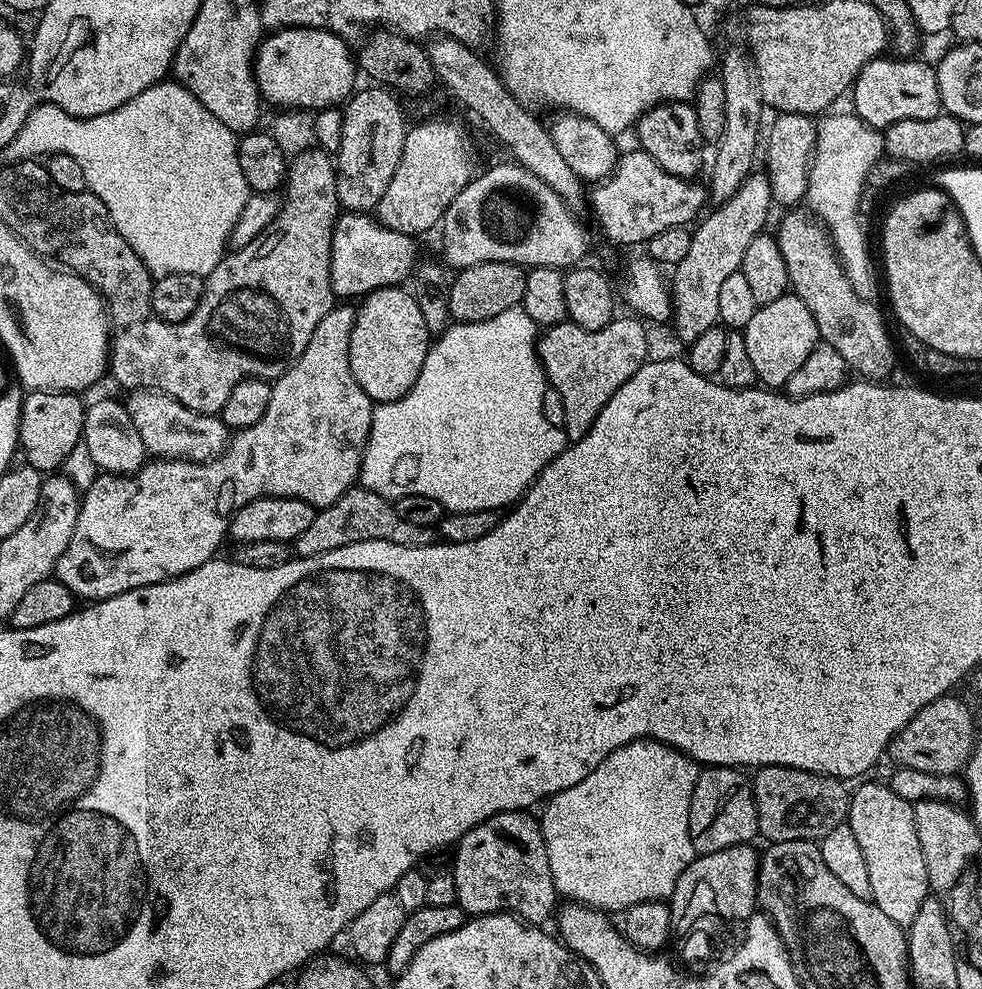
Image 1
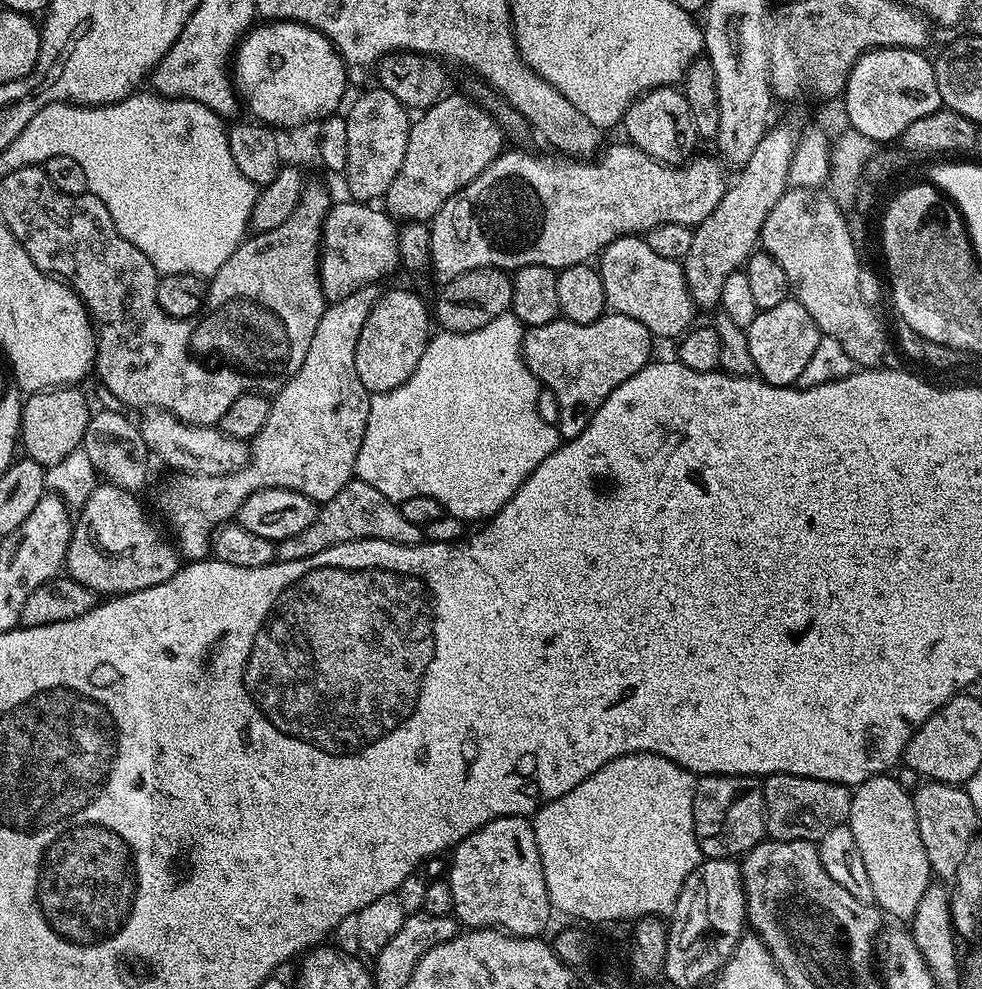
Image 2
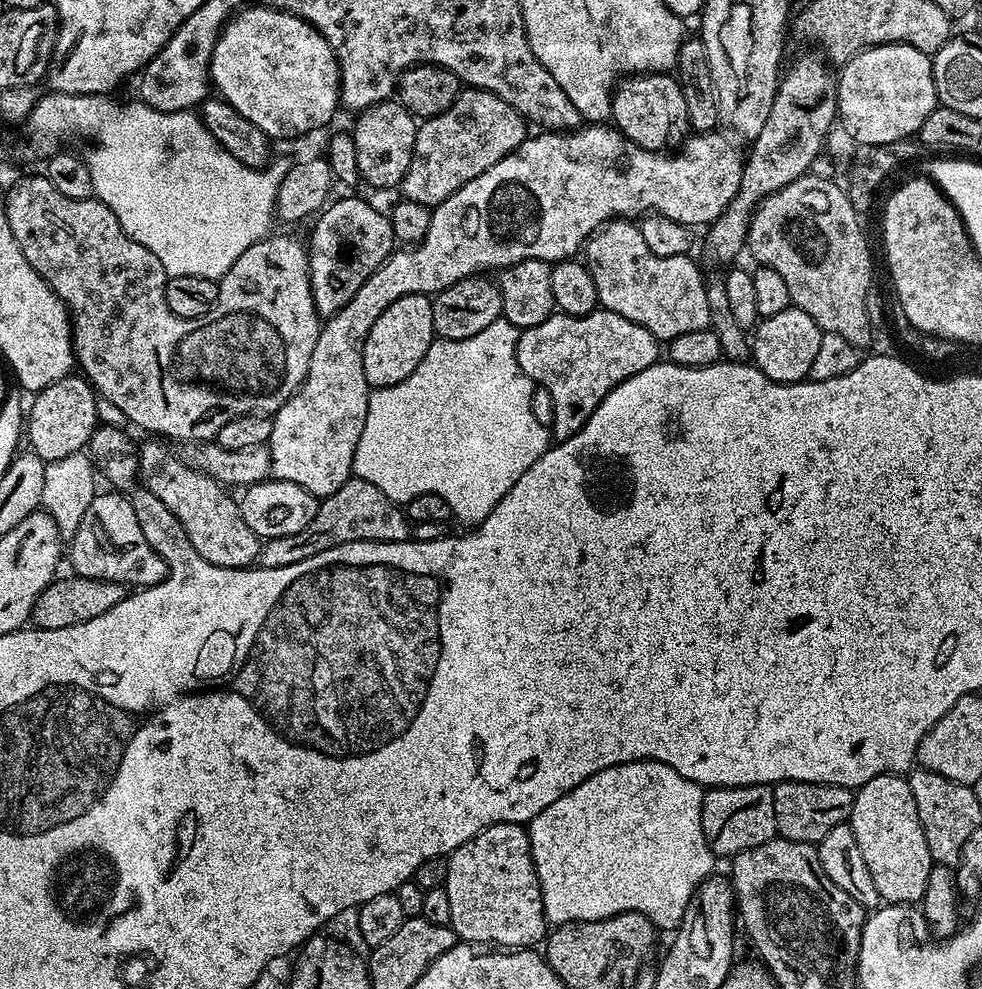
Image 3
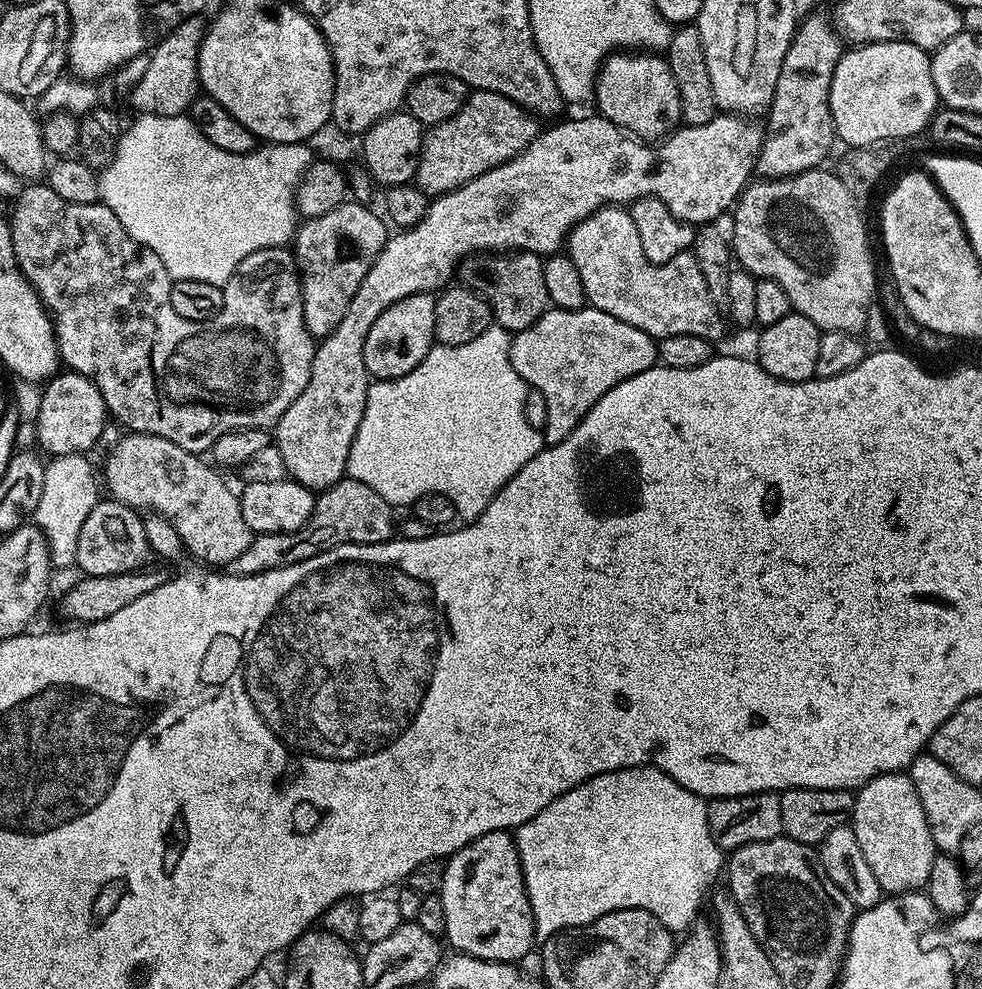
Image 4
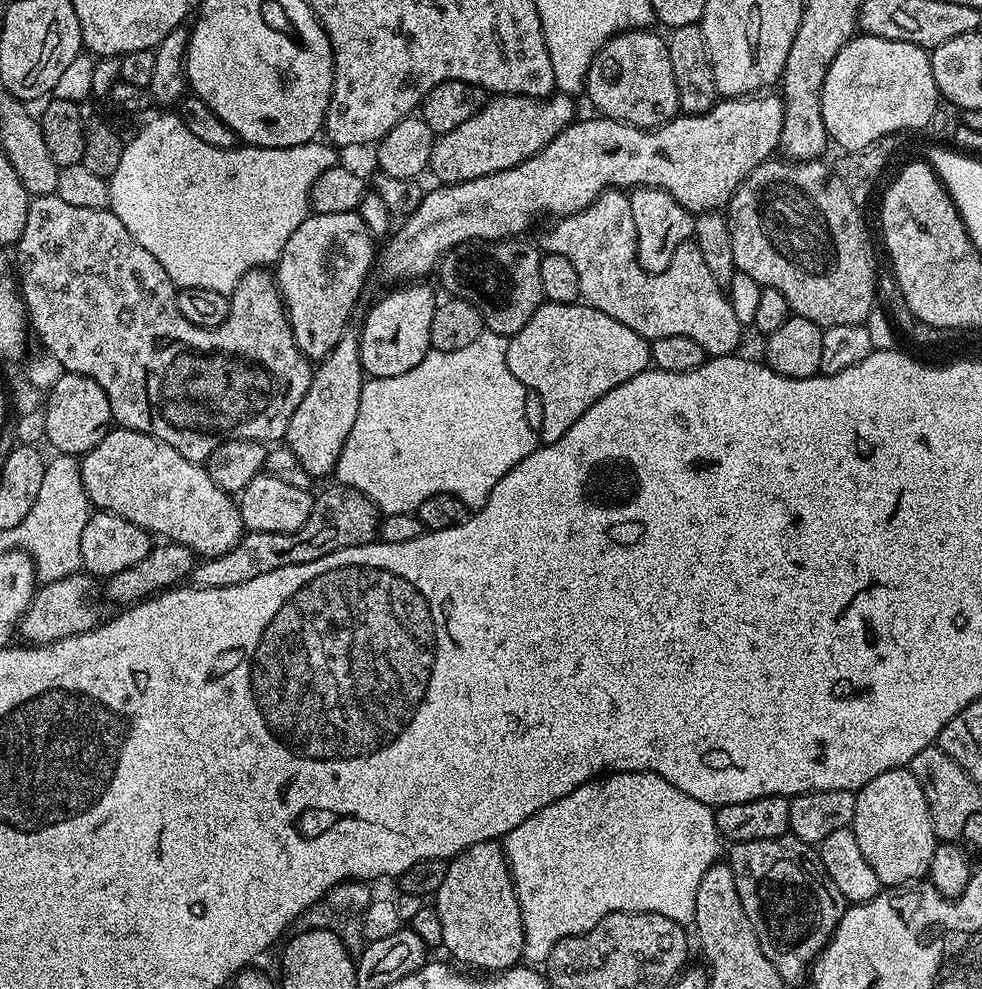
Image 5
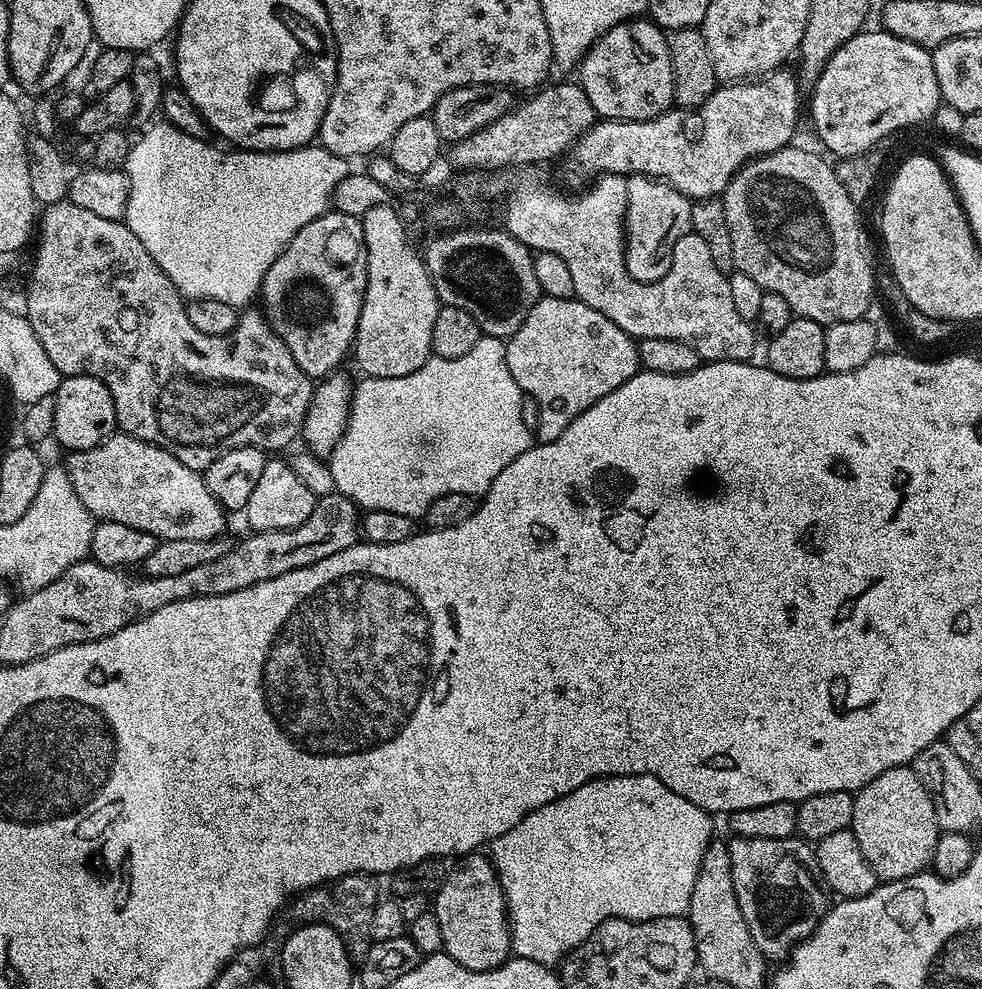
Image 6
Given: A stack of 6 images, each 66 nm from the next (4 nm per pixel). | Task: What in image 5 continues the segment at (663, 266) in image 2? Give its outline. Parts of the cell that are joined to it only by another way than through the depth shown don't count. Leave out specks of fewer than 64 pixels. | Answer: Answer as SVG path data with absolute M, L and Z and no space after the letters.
M627 191L603 192L590 206L569 216L559 217L553 224L556 225L538 240L539 247L544 252L570 258L574 270L578 270L578 286L583 303L602 310L602 314L610 314L610 318L622 322L622 326L630 326L630 330L649 342L671 336L694 338L709 357L730 356L739 349L736 347L740 344L742 326L738 318L734 318L727 291L721 284L714 282L714 274L710 274L706 261L702 259L702 250L698 250L694 242L678 246L672 266L661 272L647 272L636 260L636 231Z

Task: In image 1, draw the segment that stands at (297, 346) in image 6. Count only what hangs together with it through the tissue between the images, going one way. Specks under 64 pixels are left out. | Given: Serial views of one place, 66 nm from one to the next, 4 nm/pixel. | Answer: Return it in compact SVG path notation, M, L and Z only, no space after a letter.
M345 211L337 216L330 246L330 286L336 298L363 298L369 292L400 286L418 263L413 237L390 230L368 214Z

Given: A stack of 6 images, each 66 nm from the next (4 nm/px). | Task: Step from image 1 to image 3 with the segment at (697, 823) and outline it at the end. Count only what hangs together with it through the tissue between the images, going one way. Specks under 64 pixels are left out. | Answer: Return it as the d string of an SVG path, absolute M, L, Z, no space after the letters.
M751 784L707 789L702 802L702 830L713 857L716 858L731 858L742 850L750 850L777 839L772 788L767 784Z

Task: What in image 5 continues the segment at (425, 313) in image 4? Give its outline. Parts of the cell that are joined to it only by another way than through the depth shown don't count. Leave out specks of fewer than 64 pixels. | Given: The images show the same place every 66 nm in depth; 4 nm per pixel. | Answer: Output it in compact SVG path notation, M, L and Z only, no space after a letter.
M408 282L403 286L396 286L393 292L388 292L372 309L368 312L368 317L364 320L364 329L359 329L360 337L360 357L365 373L369 377L397 376L406 374L406 370L414 370L418 362L424 360L424 356L432 348L430 338L430 326L436 313L438 297L424 285L424 282Z

